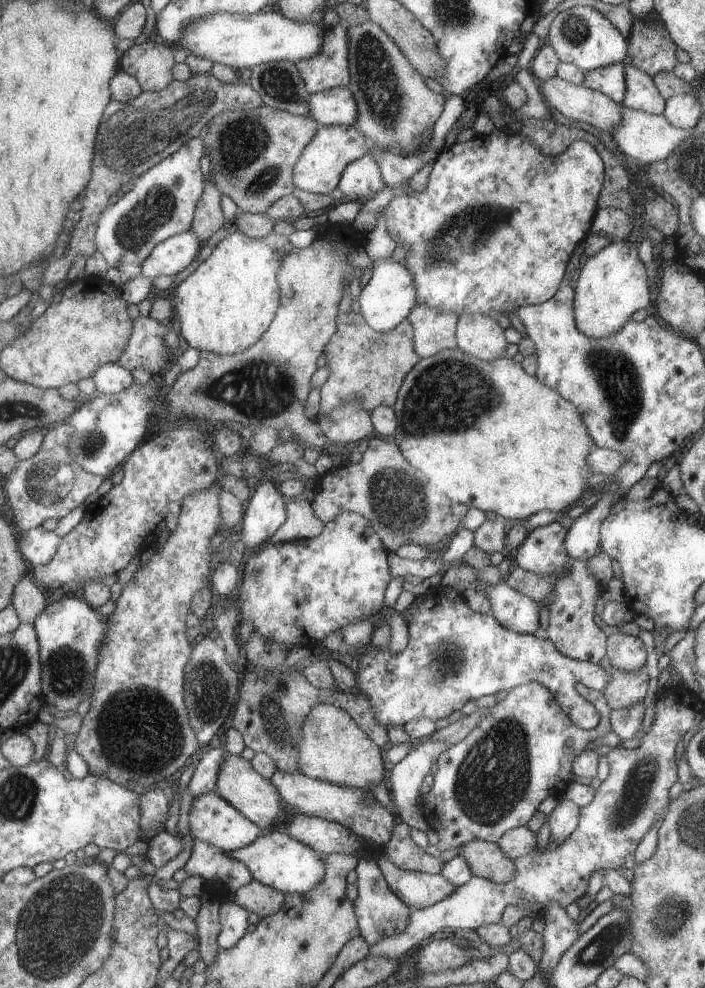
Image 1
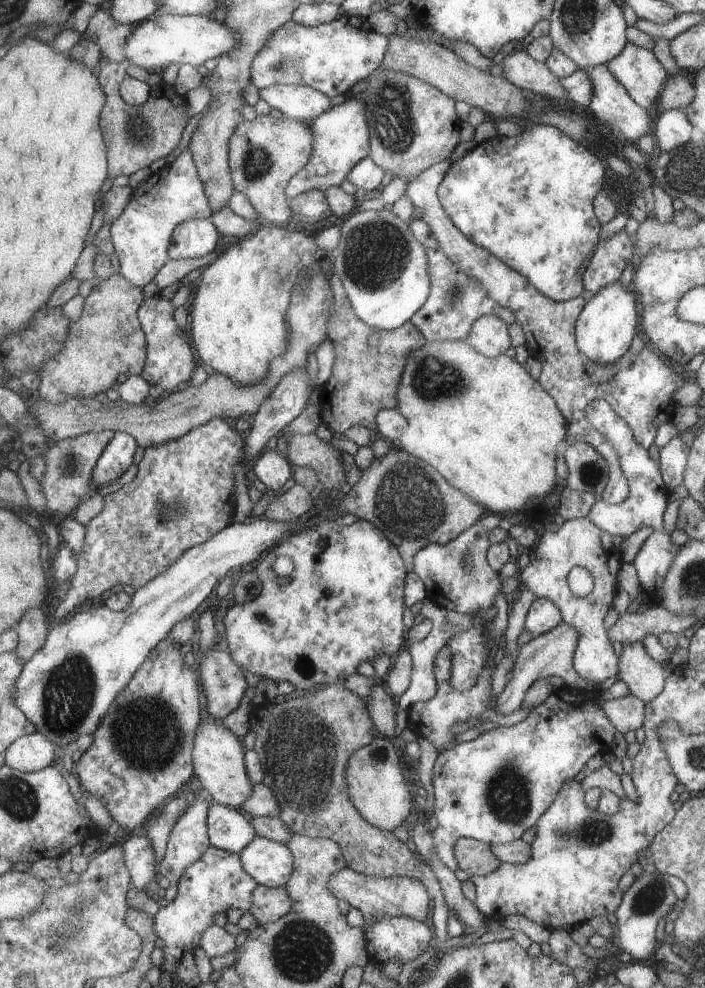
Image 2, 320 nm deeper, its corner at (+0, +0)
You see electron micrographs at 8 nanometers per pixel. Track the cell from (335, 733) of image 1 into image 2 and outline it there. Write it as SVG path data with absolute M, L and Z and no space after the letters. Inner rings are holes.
M378 738L353 752L347 767L348 796L362 816L383 831L396 830L412 812L412 794L406 776L402 776L400 756L390 739Z

